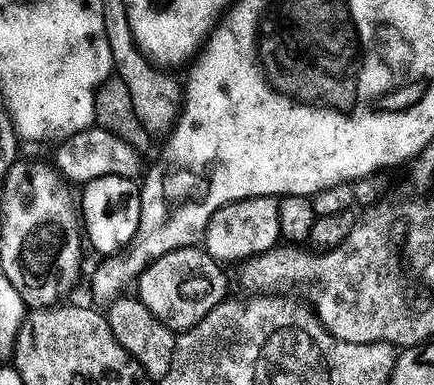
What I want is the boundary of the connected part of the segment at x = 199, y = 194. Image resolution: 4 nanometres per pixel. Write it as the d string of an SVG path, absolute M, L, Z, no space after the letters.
M180 168L169 174L163 185L157 183L143 187L141 223L138 233L129 248L111 258L101 261L93 277L93 291L99 297L113 294L118 296L121 290L130 284L136 284L142 274L156 260L175 252L175 250L194 246L205 233L210 220L218 209L209 205L211 181L207 174L194 173Z

